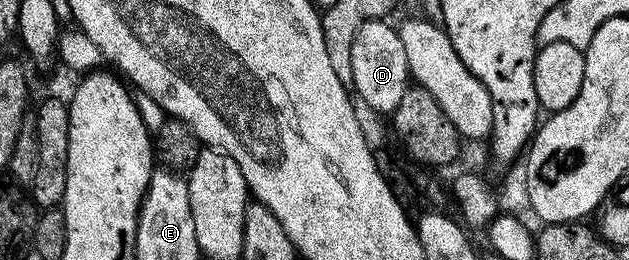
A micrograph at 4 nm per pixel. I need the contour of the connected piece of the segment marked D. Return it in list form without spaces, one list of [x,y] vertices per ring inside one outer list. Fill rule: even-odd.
[[[385,18],[363,22],[363,26],[359,26],[359,34],[355,34],[355,43],[351,45],[352,91],[355,96],[357,92],[356,99],[361,99],[367,107],[386,114],[392,114],[401,107],[410,91],[409,84],[411,85],[406,51],[400,42],[398,29],[393,24],[389,25],[389,22]]]

